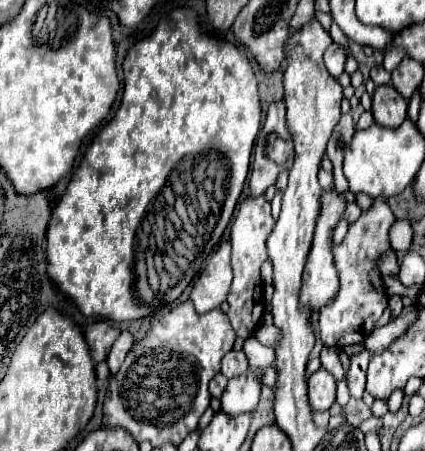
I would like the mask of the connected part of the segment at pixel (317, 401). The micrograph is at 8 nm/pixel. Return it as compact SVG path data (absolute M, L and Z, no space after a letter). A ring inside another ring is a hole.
M323 367L315 371L309 381L309 405L313 411L327 411L335 401L335 379Z

